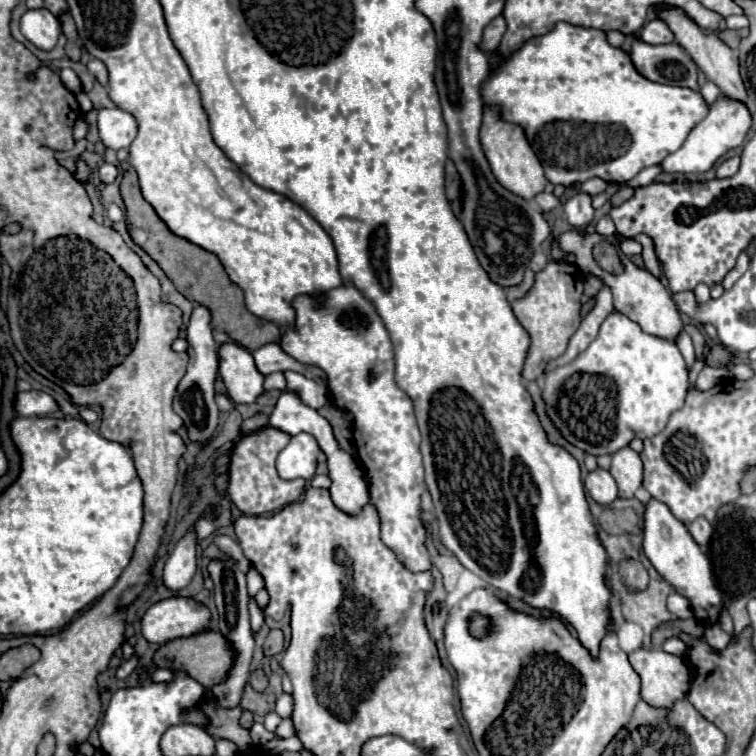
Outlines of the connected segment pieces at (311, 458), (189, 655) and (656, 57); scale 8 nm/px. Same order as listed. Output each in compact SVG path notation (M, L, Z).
M299 433L291 437L289 445L277 457L277 471L281 479L313 479L317 469L319 445L313 435Z
M203 629L191 637L179 637L173 639L169 643L165 643L157 653L155 653L155 663L157 667L161 667L161 657L171 665L173 671L177 669L185 669L191 677L195 677L197 681L201 681L201 685L205 685L207 689L225 681L231 665L235 661L235 651L231 649L231 643L221 635L221 631L217 629Z
M641 39L633 41L629 53L635 69L655 83L697 89L697 65L677 43L649 45Z

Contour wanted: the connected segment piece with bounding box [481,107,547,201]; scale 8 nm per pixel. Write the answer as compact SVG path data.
M485 107L483 125L481 125L481 147L485 151L485 157L491 165L495 179L511 193L523 197L525 201L531 201L537 193L541 193L545 189L545 185L547 185L545 173L541 169L541 163L537 161L533 149L529 149L529 143L525 141L525 133L521 133L521 129L517 129L517 125L503 123L499 119L497 109Z

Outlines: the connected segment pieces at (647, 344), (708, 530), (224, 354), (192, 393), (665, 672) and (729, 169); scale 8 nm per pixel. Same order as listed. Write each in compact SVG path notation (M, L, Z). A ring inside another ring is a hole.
M619 311L609 313L599 335L571 363L545 375L543 401L561 435L583 453L613 455L631 439L661 433L687 395L689 373L673 341L653 337ZM583 373L591 377L583 377Z
M697 517L695 521L689 523L689 533L691 533L691 537L693 537L699 545L705 545L705 543L709 543L709 539L711 539L713 527L711 527L711 523L709 523L705 517Z
M235 343L221 345L219 375L227 385L227 395L235 403L253 403L265 393L265 377L257 371L253 355Z
M197 305L191 311L191 319L187 325L187 343L189 343L189 367L187 375L181 379L177 393L173 397L175 413L185 421L189 437L193 441L205 441L213 435L219 425L219 409L215 405L215 377L217 377L217 347L213 341L211 313L207 307Z
M637 649L629 655L629 663L641 677L641 697L653 707L673 705L677 699L685 699L693 681L693 667L685 657L675 657L663 649Z
M731 157L727 161L723 161L717 169L717 177L723 179L723 177L733 177L735 173L739 171L739 157Z

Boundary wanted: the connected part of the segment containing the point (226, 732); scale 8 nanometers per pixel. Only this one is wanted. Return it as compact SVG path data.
M203 703L201 709L209 717L207 731L215 739L229 739L229 741L233 741L239 747L239 751L249 753L249 745L251 745L249 731L239 725L239 717L241 717L241 711L243 711L241 705L225 709L225 707L219 707L215 703L213 705L211 703Z

